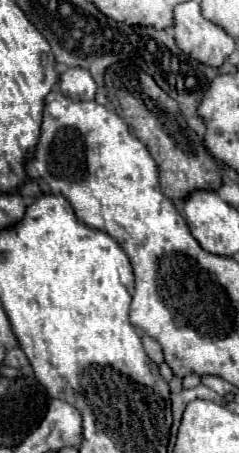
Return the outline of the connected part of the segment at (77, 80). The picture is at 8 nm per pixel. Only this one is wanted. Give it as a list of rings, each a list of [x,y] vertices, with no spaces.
[[[66,68],[60,72],[58,86],[60,92],[72,100],[94,100],[96,94],[96,82],[84,68]]]

